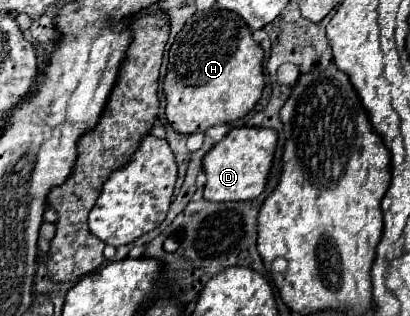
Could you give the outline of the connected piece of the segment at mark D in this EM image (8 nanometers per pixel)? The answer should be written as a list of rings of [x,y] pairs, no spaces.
[[[247,126],[231,128],[225,134],[225,138],[203,156],[203,172],[207,176],[205,200],[237,202],[257,198],[265,188],[275,144],[277,132],[271,128],[247,128]]]

